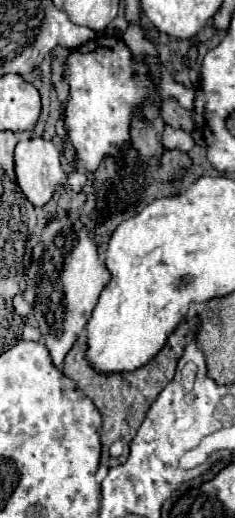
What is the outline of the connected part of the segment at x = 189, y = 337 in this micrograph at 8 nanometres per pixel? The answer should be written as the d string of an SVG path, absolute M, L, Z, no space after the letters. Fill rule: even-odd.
M193 316L189 320L183 320L175 332L167 338L165 346L159 350L159 354L149 360L145 366L137 368L135 372L123 372L123 374L101 374L97 372L85 358L85 352L87 352L87 344L85 340L79 340L67 354L65 358L65 366L63 366L63 374L67 374L71 380L75 380L79 384L79 388L97 404L97 410L101 412L101 418L103 418L103 424L99 428L99 436L101 436L101 460L107 464L107 466L117 466L121 462L125 462L127 458L127 450L123 452L121 458L113 458L109 454L109 446L115 442L115 440L121 440L125 444L125 448L129 446L129 442L133 440L133 436L137 434L149 406L153 404L153 400L157 398L157 394L163 390L163 386L173 378L175 374L175 366L183 354L183 348L185 348L185 342L193 342L195 340L195 334L197 334L197 326L199 326L199 318ZM127 406L133 406L135 412L133 414L127 414ZM127 420L129 422L129 432L123 434L121 432L121 422Z

